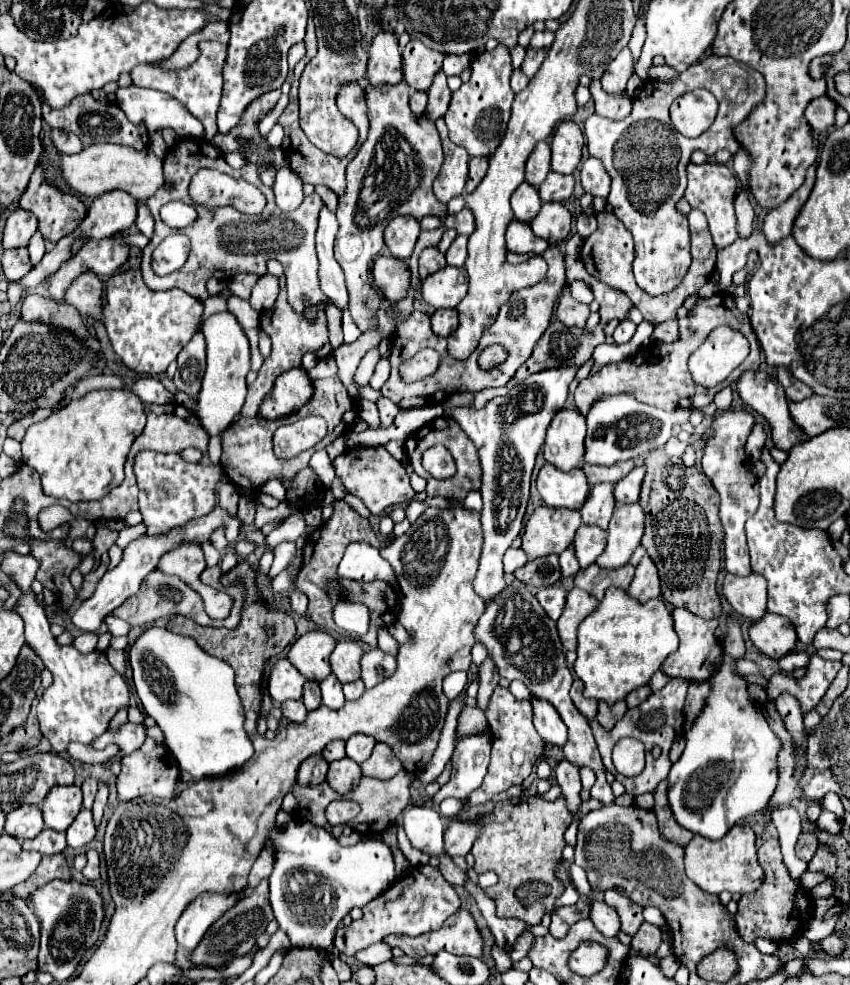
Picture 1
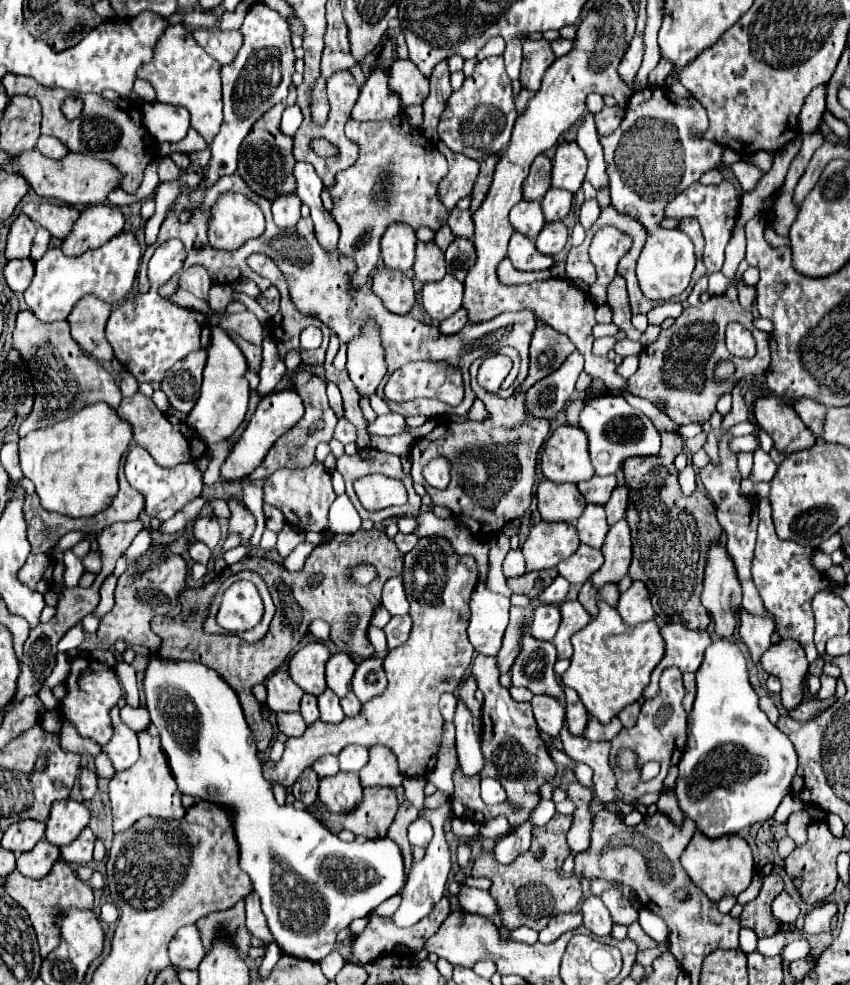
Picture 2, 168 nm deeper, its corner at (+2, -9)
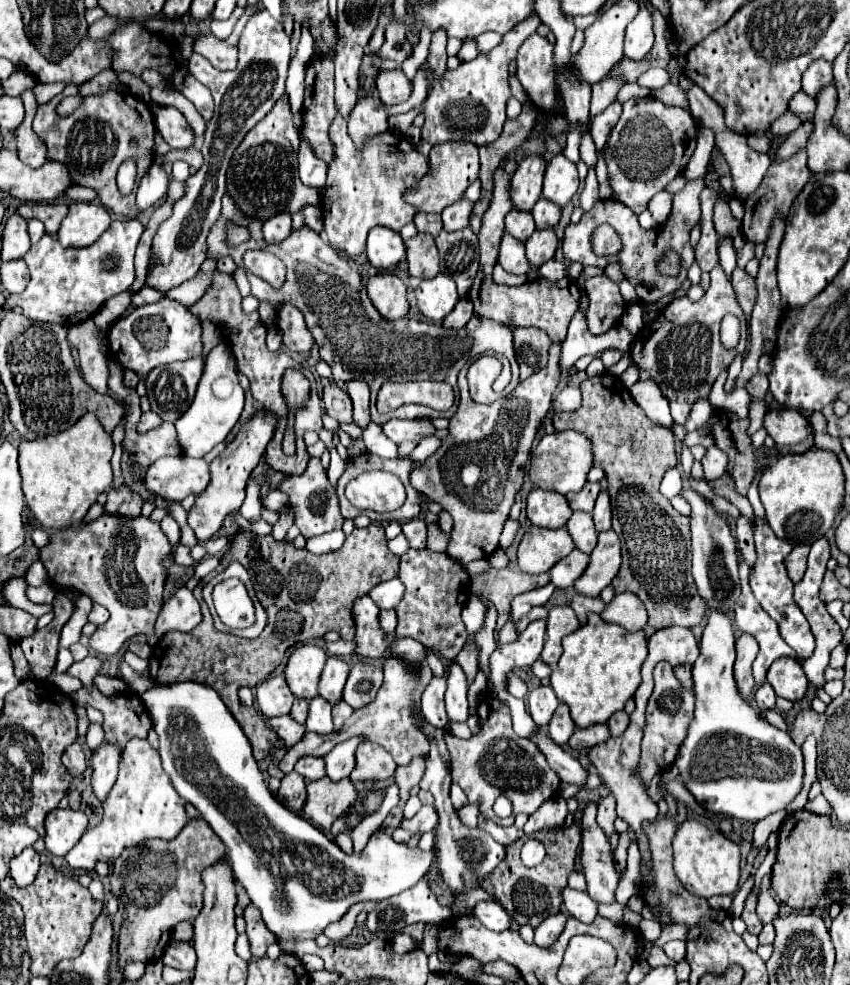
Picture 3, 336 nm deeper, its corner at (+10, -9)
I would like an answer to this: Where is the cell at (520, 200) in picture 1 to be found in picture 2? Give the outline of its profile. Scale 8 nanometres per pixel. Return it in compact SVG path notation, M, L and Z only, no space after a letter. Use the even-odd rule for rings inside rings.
M521 201L511 209L511 225L515 231L535 239L545 225L545 217L541 211L541 203L537 201Z

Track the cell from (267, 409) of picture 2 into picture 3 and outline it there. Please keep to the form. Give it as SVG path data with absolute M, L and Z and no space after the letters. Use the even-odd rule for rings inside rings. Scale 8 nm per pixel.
M261 409L261 411L253 413L253 417L239 429L235 439L225 447L225 451L211 461L211 465L209 465L211 481L209 481L207 489L201 495L197 495L197 501L189 511L189 525L195 531L199 541L211 539L219 531L223 519L231 511L237 511L241 507L241 503L245 499L247 479L249 479L251 471L257 467L267 443L271 441L277 421L279 421L279 415L273 415L271 411Z

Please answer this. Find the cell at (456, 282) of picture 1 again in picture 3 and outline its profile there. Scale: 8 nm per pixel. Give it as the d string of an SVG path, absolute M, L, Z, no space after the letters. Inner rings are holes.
M443 273L433 279L421 281L415 289L415 297L419 311L433 323L441 323L459 299L453 279L447 279L447 275Z

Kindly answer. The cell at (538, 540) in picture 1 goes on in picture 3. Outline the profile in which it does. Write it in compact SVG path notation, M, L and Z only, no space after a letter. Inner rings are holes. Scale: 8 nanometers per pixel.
M531 527L517 549L519 569L525 573L545 573L559 559L573 551L573 539L565 527L561 529L543 529Z

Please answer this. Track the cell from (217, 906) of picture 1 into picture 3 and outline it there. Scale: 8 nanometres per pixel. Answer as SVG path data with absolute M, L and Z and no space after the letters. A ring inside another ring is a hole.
M171 941L165 951L163 951L163 957L161 961L169 967L175 967L175 969L193 969L195 967L195 949L191 943L187 941Z

